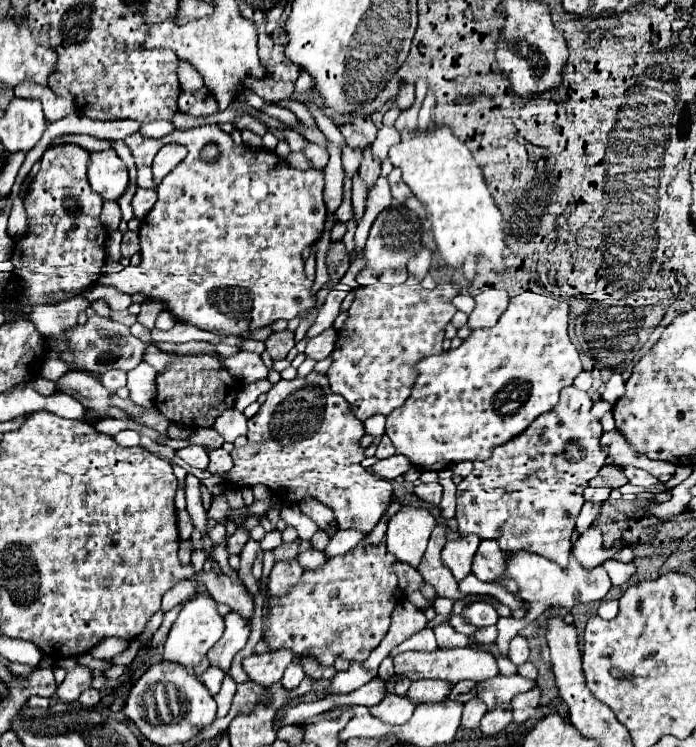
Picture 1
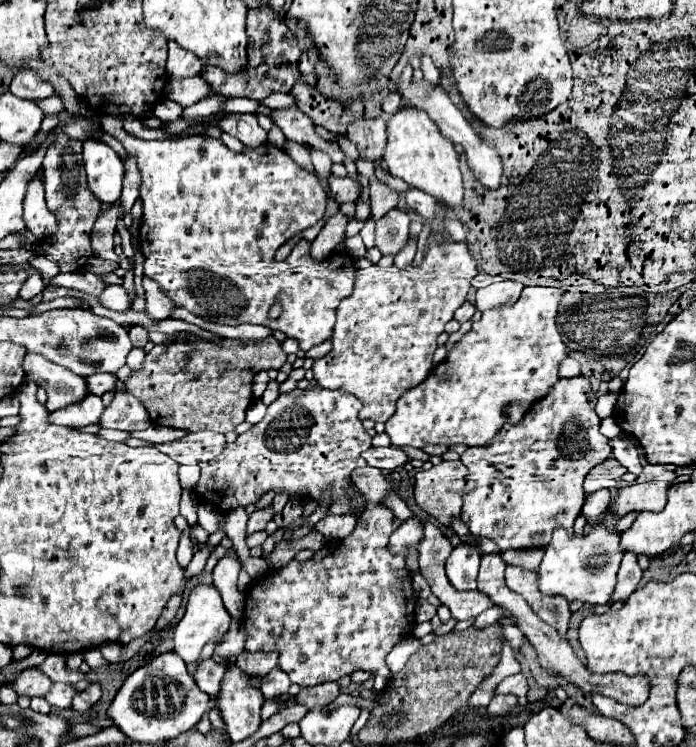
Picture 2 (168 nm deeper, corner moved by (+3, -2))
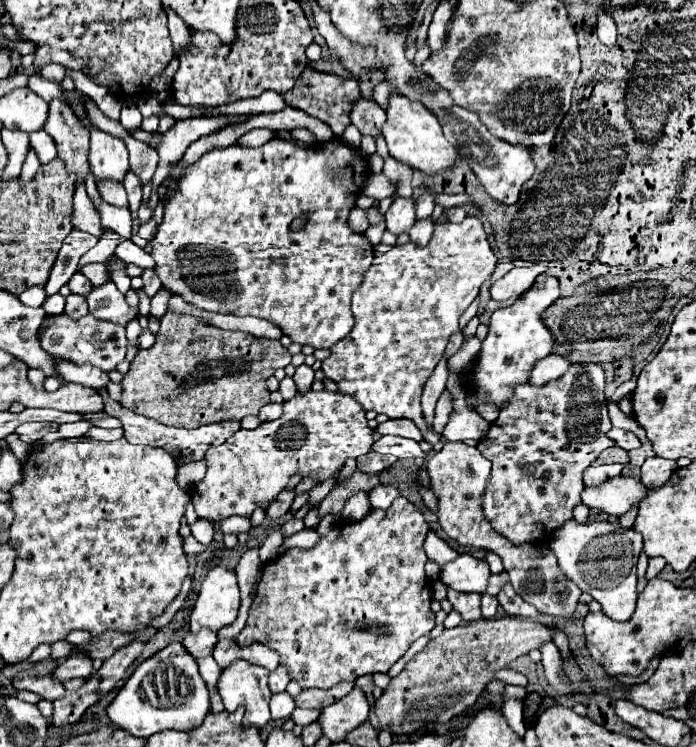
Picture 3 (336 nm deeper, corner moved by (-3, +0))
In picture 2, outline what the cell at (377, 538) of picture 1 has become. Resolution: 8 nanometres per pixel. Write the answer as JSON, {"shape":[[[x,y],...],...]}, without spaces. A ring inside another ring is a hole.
{"shape":[[[358,466],[352,470],[352,484],[374,504],[380,504],[382,498],[390,492],[390,482],[384,480],[382,470],[374,466]]]}

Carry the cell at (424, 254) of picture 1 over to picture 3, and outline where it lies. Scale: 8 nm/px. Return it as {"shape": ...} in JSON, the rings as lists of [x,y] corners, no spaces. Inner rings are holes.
{"shape":[[[430,192],[422,194],[422,196],[418,198],[418,202],[416,202],[416,218],[418,218],[418,220],[428,218],[428,216],[432,214],[434,206],[436,206],[436,204],[434,204],[434,196],[432,196]]]}

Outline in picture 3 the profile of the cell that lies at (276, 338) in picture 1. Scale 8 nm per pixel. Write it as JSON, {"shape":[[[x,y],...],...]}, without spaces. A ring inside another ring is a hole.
{"shape":[[[168,310],[160,320],[160,330],[156,334],[156,342],[148,350],[138,350],[136,358],[130,364],[128,374],[122,380],[122,398],[120,404],[136,410],[142,416],[154,418],[164,426],[176,428],[196,428],[212,422],[226,420],[242,420],[248,414],[258,414],[264,404],[268,404],[268,388],[266,378],[272,376],[278,368],[286,368],[290,364],[290,352],[280,344],[280,340],[256,338],[246,332],[222,330],[204,320],[178,316]]]}

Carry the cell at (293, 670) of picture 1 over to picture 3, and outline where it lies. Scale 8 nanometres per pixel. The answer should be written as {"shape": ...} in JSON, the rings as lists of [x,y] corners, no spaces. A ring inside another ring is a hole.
{"shape":[[[278,666],[274,672],[270,672],[270,690],[276,694],[276,692],[282,692],[286,690],[290,678],[288,678],[288,672],[284,666]]]}

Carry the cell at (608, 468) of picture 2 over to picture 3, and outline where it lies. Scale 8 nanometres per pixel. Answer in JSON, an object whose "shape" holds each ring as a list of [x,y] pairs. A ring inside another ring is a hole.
{"shape":[[[612,446],[610,450],[606,450],[604,454],[600,454],[596,458],[596,466],[600,466],[600,464],[622,464],[622,466],[626,466],[626,464],[630,464],[630,456],[626,450]]]}

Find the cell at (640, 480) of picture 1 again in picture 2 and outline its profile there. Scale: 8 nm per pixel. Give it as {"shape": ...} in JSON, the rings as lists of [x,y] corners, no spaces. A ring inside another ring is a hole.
{"shape":[[[612,438],[610,440],[610,446],[612,446],[612,456],[622,466],[626,466],[628,472],[634,472],[634,474],[640,474],[642,472],[638,450],[636,450],[636,446],[632,442],[624,442],[622,438]]]}

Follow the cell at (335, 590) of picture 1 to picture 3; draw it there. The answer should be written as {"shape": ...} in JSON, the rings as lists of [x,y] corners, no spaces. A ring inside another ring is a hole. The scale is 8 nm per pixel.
{"shape":[[[396,498],[392,502],[390,508],[386,510],[370,510],[370,514],[358,522],[340,522],[336,524],[330,534],[322,536],[320,542],[310,548],[310,550],[302,550],[302,548],[290,548],[288,552],[284,552],[282,556],[274,558],[272,562],[264,564],[262,568],[262,580],[258,584],[258,592],[252,600],[250,606],[250,616],[248,622],[244,626],[244,630],[238,634],[236,642],[240,646],[250,646],[254,642],[260,642],[272,650],[276,650],[280,654],[280,664],[288,668],[288,674],[294,682],[298,682],[302,688],[332,688],[336,682],[348,680],[354,682],[358,676],[362,674],[374,674],[374,672],[388,672],[396,660],[410,648],[412,642],[416,642],[420,636],[426,636],[432,628],[434,628],[434,612],[430,610],[430,582],[424,574],[424,564],[426,564],[426,554],[422,550],[422,542],[424,542],[424,534],[428,530],[428,522],[424,520],[424,516],[420,514],[420,510],[416,510],[416,506],[412,502],[408,502],[406,498]]]}

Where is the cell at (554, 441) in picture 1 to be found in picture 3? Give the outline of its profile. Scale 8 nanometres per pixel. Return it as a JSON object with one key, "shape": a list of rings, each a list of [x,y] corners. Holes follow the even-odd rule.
{"shape":[[[572,364],[566,374],[546,386],[524,384],[516,388],[512,402],[508,402],[490,432],[478,442],[478,450],[492,462],[492,476],[482,496],[482,508],[492,528],[514,544],[542,544],[548,542],[552,532],[564,522],[572,520],[574,506],[582,504],[580,492],[586,488],[582,472],[610,446],[614,440],[606,436],[612,428],[606,398],[604,398],[604,372],[598,364]]]}

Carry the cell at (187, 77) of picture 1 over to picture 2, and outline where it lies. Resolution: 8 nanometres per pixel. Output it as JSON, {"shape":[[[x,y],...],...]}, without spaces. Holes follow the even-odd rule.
{"shape":[[[168,40],[168,64],[166,70],[172,78],[190,78],[200,74],[202,60],[198,56],[186,52],[180,48],[180,44],[174,44],[174,40]]]}

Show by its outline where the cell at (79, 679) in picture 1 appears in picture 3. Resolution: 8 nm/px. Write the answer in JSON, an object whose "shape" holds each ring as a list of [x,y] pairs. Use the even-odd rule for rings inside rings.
{"shape":[[[22,676],[14,680],[14,686],[18,690],[30,690],[42,696],[44,700],[54,702],[56,698],[62,698],[66,694],[66,688],[60,682],[54,682],[52,676],[42,676],[42,678],[32,678],[32,676]]]}

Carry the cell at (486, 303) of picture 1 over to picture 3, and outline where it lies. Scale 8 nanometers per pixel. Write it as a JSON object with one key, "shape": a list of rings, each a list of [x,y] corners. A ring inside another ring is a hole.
{"shape":[[[546,262],[532,264],[530,268],[512,268],[504,278],[496,280],[490,286],[490,296],[492,300],[498,300],[498,302],[516,298],[522,292],[526,292],[534,284],[534,280],[544,272],[546,272]]]}

